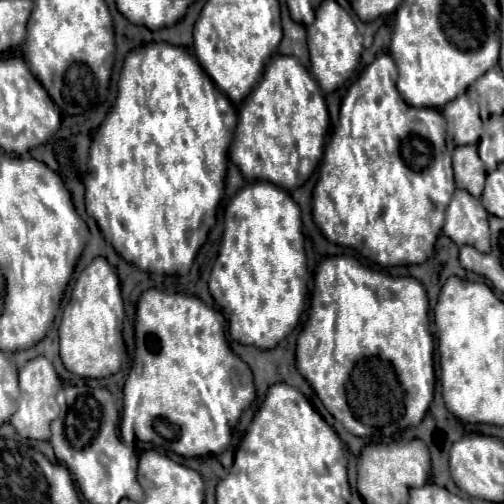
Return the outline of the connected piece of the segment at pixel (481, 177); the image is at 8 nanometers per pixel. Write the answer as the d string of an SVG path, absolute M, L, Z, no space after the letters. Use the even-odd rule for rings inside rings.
M456 146L452 154L452 164L454 164L454 180L456 188L468 190L474 198L480 198L484 190L484 180L486 180L486 170L484 164L478 156L476 146Z

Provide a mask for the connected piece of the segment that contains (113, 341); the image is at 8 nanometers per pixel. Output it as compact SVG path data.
M116 252L114 260L94 258L78 276L72 298L62 312L60 334L60 358L68 372L82 378L108 378L121 368L125 354L122 338L122 322L125 316L117 265L126 262Z

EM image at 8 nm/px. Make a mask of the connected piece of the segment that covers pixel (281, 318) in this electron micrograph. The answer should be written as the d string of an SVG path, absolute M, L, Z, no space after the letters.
M254 182L238 190L224 214L222 243L208 282L210 294L228 320L230 336L240 344L274 348L300 320L306 280L298 204L270 182Z

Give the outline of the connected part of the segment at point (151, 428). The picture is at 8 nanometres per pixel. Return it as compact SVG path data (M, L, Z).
M156 288L142 292L138 300L136 324L134 324L134 330L136 330L134 364L130 368L130 374L122 390L124 392L122 412L124 412L124 418L134 420L134 430L138 440L154 442L156 446L162 446L164 450L172 450L188 458L220 454L228 446L236 422L240 420L244 408L256 396L256 388L252 380L252 370L242 358L238 358L230 350L226 342L224 322L226 320L220 310L206 306L196 296L166 294Z

